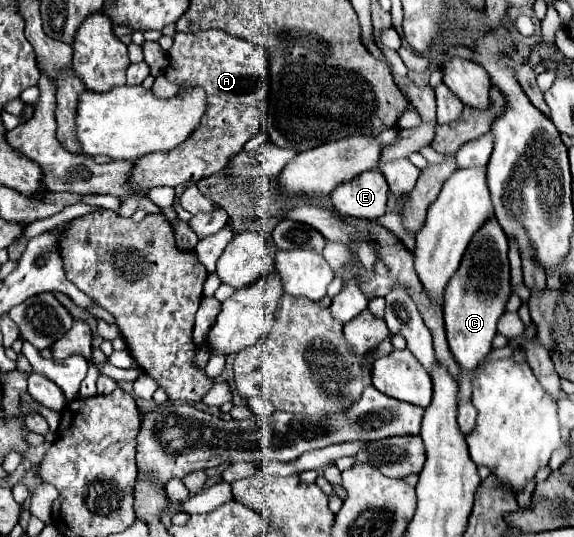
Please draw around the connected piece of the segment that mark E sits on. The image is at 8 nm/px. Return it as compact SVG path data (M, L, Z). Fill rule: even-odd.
M367 170L351 182L339 184L331 194L331 202L343 216L377 220L387 212L387 196L389 186L385 176L377 170Z

